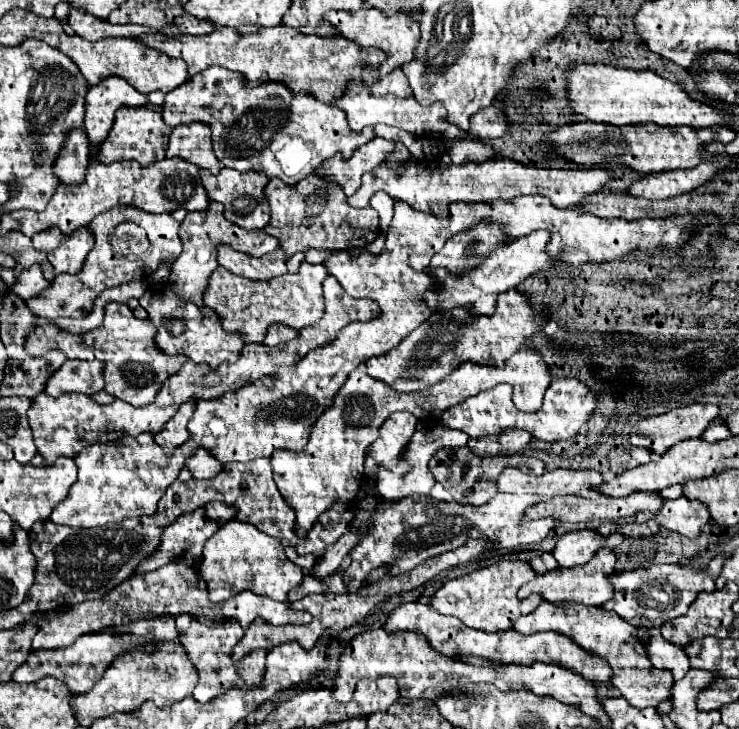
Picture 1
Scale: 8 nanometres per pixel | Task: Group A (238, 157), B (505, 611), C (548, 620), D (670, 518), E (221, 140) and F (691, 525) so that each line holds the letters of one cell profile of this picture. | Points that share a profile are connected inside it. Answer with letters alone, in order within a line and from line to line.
A E
B
C
D F

